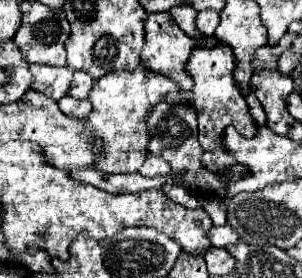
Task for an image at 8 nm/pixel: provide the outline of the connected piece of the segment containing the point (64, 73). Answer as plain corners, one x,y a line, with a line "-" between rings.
32,64
30,66
34,84
32,90
50,96
54,100
60,100
62,96
68,94
70,82
72,82
72,72
68,68
56,68
56,66
44,66
44,64

